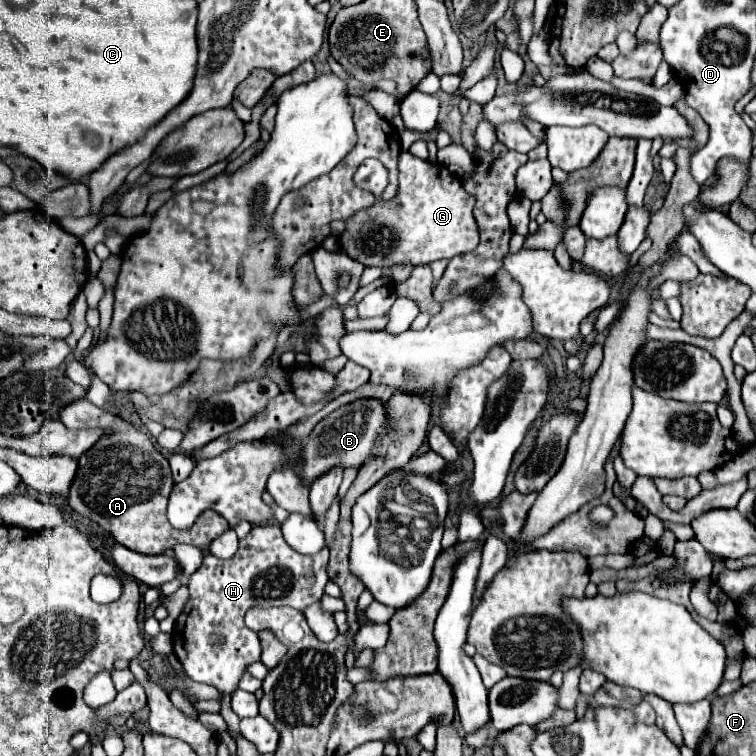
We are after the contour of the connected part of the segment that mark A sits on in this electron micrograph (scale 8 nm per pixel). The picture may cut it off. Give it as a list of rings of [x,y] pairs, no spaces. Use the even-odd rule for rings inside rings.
[[[86,396],[72,402],[72,406],[64,406],[64,410],[60,410],[60,420],[68,428],[112,428],[110,436],[102,438],[92,450],[80,456],[68,504],[78,514],[108,530],[118,544],[140,554],[164,554],[178,542],[188,542],[200,550],[206,550],[216,536],[230,528],[228,522],[224,522],[224,518],[212,510],[200,514],[192,530],[180,532],[170,526],[166,518],[168,496],[172,490],[170,464],[154,448],[138,424],[116,418],[112,412],[94,406]],[[122,472],[126,472],[126,478],[118,476]]]

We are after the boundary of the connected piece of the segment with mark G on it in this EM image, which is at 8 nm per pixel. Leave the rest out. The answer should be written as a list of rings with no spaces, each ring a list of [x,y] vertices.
[[[410,152],[400,154],[398,168],[402,170],[400,192],[390,202],[376,202],[372,208],[356,212],[346,222],[346,232],[340,234],[338,242],[340,248],[354,260],[362,262],[364,266],[382,266],[390,268],[392,264],[428,264],[442,258],[454,258],[458,254],[472,252],[478,246],[478,226],[472,216],[474,196],[466,194],[462,180],[452,176],[444,164],[430,164],[428,160],[420,160]]]

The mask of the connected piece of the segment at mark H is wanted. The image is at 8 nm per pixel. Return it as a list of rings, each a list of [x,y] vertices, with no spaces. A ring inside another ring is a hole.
[[[276,524],[254,526],[250,534],[240,540],[238,552],[228,560],[206,554],[202,566],[190,576],[190,598],[172,634],[174,654],[184,674],[194,682],[212,684],[220,694],[232,694],[246,668],[260,660],[258,634],[244,626],[246,610],[252,606],[296,606],[296,610],[302,612],[320,600],[322,588],[328,582],[326,564],[328,548],[314,556],[296,554]],[[210,634],[220,634],[224,644],[212,644]]]

